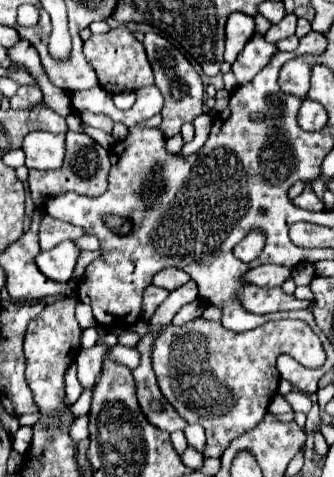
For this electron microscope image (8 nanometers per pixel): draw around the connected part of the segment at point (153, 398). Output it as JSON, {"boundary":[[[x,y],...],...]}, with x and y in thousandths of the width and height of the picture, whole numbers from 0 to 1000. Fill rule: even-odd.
{"boundary":[[[449,713],[419,717],[419,742],[425,742],[425,759],[407,776],[395,776],[395,788],[401,788],[407,830],[413,830],[425,868],[443,876],[455,893],[479,901],[497,901],[497,906],[545,901],[557,885],[533,872],[533,864],[521,864],[515,847],[485,830],[467,805],[461,776],[449,771]]]}

